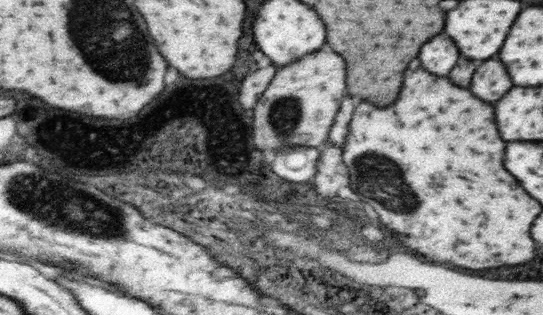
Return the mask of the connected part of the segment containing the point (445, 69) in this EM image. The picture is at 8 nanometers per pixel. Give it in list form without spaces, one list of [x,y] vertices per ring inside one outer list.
[[[441,35],[427,41],[427,45],[423,45],[423,53],[419,53],[421,67],[427,69],[427,73],[435,73],[437,77],[445,77],[453,69],[457,57],[455,45]]]

